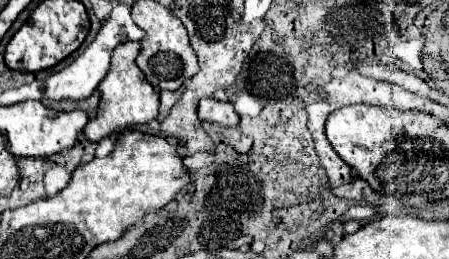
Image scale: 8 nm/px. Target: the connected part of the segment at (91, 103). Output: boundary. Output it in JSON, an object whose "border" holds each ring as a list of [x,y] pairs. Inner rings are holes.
{"border":[[[95,90],[89,98],[85,100],[57,100],[57,102],[51,102],[51,100],[43,100],[45,106],[53,108],[53,110],[59,110],[59,112],[67,112],[67,110],[85,110],[89,114],[89,118],[93,118],[97,114],[97,108],[99,108],[99,90]]]}

